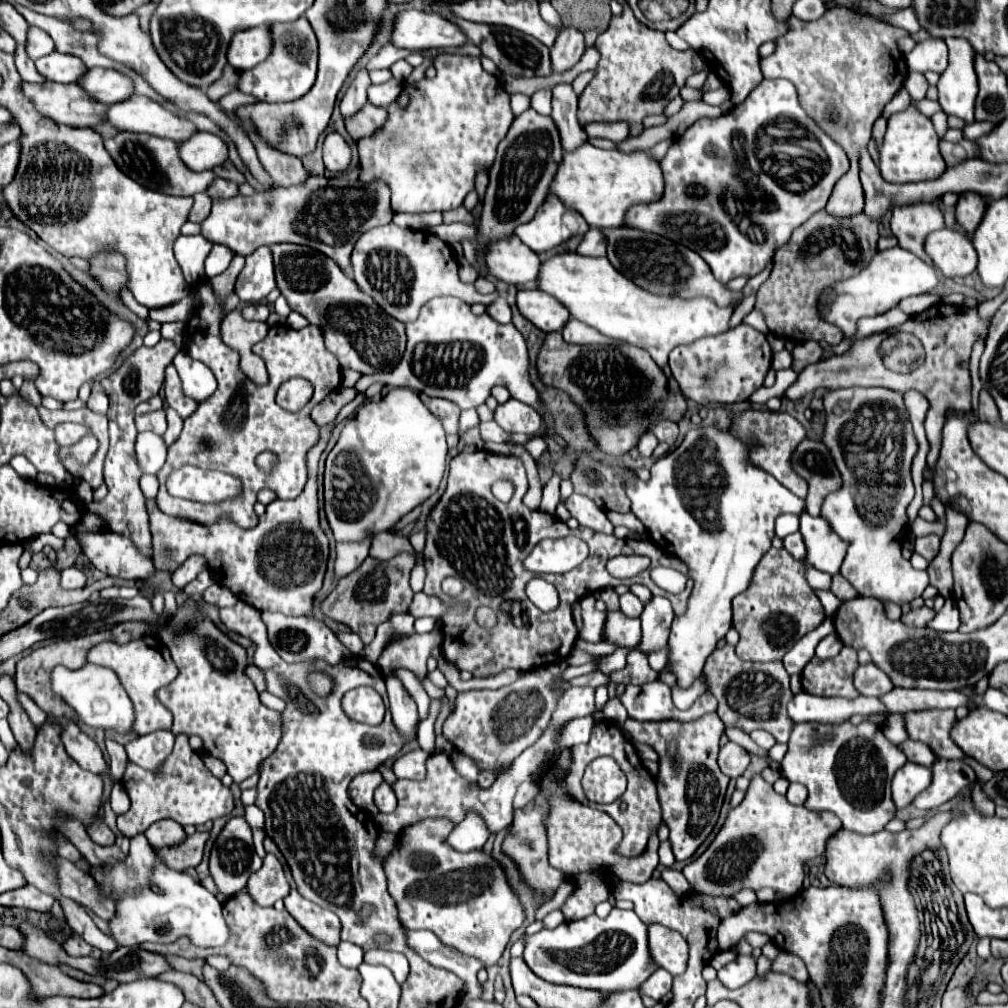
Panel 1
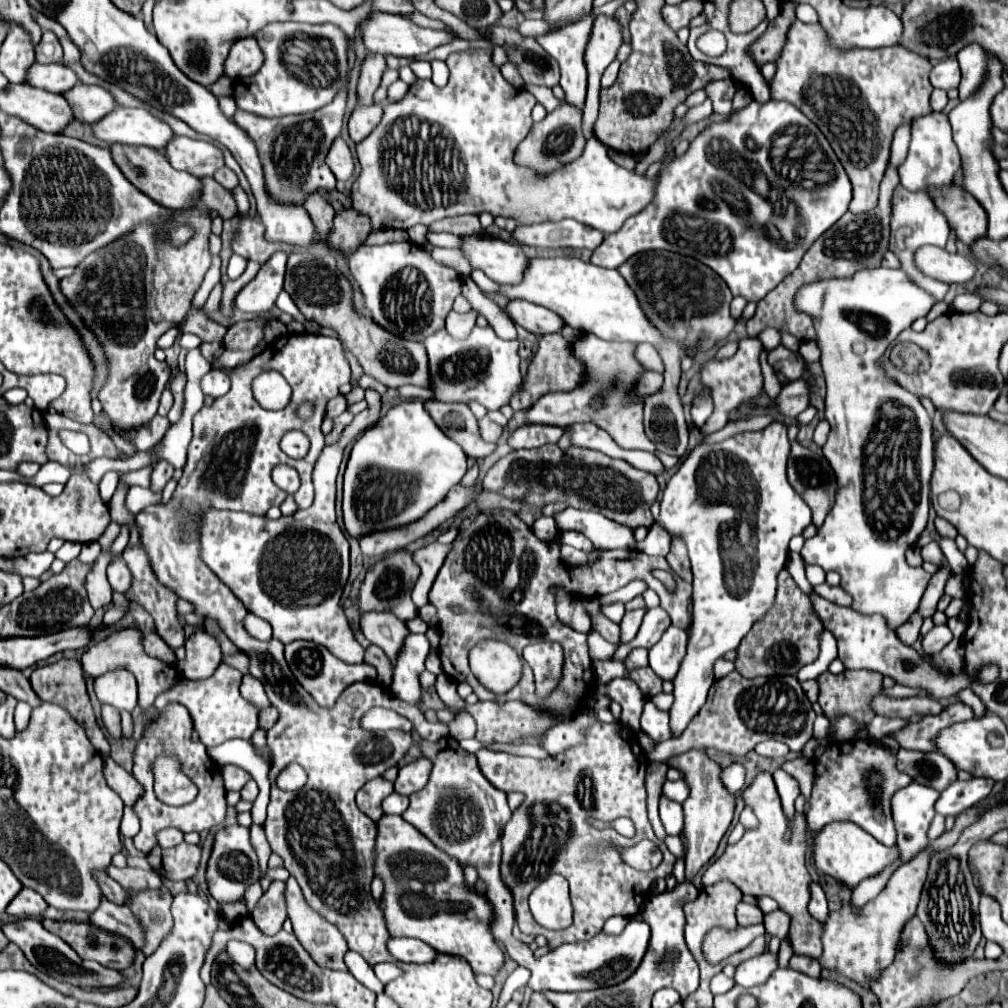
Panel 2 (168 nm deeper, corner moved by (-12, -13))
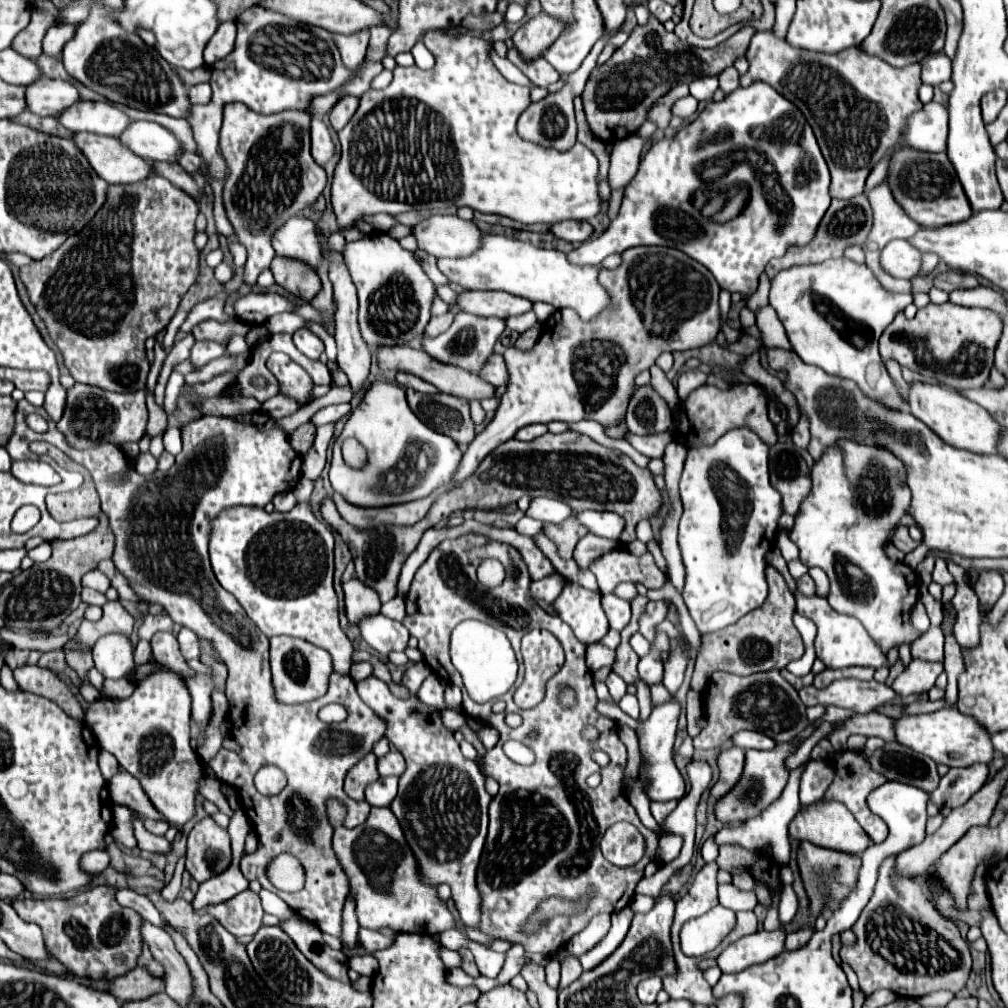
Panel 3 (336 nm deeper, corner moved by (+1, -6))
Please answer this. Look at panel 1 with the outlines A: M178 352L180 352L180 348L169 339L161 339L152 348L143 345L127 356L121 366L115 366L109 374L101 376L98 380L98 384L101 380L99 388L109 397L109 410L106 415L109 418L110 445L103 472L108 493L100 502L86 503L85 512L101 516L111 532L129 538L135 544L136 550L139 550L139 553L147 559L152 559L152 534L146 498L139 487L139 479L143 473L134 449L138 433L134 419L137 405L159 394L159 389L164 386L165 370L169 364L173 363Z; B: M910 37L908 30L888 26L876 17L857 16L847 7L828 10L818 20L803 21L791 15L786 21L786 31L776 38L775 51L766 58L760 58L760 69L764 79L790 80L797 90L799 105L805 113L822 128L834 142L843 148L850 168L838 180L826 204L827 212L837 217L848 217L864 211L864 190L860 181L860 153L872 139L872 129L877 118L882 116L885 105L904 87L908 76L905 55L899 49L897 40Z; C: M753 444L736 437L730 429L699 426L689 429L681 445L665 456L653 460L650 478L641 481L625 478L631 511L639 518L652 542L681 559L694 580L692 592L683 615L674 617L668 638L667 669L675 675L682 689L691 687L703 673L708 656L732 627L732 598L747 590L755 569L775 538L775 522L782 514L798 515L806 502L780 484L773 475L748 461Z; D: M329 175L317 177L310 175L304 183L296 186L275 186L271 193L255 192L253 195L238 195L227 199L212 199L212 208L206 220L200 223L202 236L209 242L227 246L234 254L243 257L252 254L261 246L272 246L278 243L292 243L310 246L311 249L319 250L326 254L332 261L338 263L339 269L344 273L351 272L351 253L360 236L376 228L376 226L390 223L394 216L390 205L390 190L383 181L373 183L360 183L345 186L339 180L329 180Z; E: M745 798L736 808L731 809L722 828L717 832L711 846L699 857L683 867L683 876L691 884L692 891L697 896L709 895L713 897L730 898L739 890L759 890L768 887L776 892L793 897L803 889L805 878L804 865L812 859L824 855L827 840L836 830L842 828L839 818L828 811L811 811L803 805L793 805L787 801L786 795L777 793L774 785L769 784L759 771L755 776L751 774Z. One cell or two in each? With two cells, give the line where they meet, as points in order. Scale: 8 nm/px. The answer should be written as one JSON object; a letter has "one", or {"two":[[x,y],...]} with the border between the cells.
{"A":"one","B":"one","C":"one","D":"one","E":"one"}

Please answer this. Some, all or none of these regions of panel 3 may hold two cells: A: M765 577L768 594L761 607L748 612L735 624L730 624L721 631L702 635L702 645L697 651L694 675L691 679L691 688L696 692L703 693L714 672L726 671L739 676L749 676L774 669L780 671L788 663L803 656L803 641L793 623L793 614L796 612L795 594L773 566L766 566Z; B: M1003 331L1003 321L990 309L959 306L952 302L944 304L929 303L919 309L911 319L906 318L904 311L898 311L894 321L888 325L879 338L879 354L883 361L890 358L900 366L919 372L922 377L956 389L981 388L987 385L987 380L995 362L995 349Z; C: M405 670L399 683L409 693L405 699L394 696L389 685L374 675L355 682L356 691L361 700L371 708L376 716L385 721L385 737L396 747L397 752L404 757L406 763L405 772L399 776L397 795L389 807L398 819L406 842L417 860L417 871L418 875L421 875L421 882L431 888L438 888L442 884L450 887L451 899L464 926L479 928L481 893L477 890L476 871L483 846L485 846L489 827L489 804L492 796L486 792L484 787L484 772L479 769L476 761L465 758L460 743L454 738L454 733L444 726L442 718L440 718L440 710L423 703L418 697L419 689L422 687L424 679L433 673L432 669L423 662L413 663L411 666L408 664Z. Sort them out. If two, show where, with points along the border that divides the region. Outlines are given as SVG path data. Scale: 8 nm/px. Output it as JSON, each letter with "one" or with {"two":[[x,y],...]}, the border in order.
{"A":"one","B":"one","C":"one"}

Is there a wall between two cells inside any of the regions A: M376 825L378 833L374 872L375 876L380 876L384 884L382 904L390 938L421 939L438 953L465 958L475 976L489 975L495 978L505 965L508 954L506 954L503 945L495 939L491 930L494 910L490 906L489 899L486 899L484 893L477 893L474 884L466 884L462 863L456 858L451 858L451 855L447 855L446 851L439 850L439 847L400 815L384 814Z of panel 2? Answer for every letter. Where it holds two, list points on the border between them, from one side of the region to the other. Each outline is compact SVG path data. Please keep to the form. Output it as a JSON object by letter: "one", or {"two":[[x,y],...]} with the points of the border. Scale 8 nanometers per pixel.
{"A":"one"}

